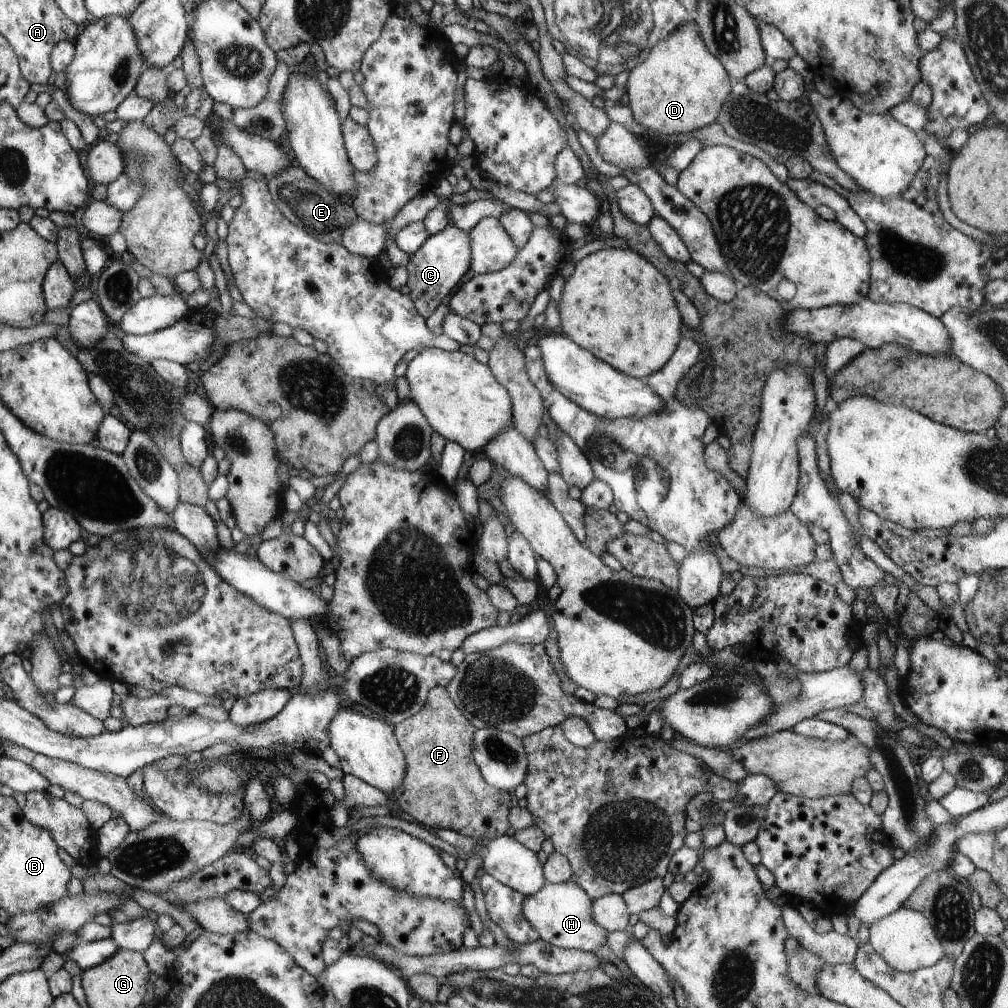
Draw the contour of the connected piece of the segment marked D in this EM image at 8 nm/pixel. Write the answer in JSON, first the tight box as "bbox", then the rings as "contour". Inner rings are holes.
{"bbox":[624,20,736,136],"contour":[[[690,20],[661,39],[651,49],[646,60],[630,70],[624,102],[632,110],[634,120],[652,133],[664,136],[692,134],[695,130],[717,122],[726,98],[735,89],[736,84],[726,72],[724,65],[706,48],[698,32],[698,25],[694,20]]]}

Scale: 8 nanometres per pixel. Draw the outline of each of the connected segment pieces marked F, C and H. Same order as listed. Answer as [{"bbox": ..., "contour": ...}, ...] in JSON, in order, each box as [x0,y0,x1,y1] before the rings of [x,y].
[{"bbox":[391,687,512,842],"contour":[[[444,687],[430,691],[427,702],[419,713],[394,726],[399,746],[404,750],[407,761],[407,777],[404,784],[391,794],[402,814],[410,815],[413,822],[432,830],[445,828],[454,830],[479,842],[481,838],[495,839],[506,834],[510,828],[508,812],[512,796],[506,790],[489,785],[481,775],[477,764],[472,764],[472,734],[475,726],[455,705],[454,699]]]},{"bbox":[407,224,471,319],"contour":[[[450,224],[443,231],[430,235],[424,244],[409,258],[407,285],[416,310],[427,319],[438,304],[456,288],[462,276],[471,267],[471,234]]]},{"bbox":[523,883,608,953],"contour":[[[546,883],[536,894],[525,896],[523,902],[523,915],[539,931],[539,938],[563,949],[576,949],[587,953],[595,953],[598,948],[608,944],[608,933],[594,919],[592,912],[593,900],[577,884],[571,883]]]}]

